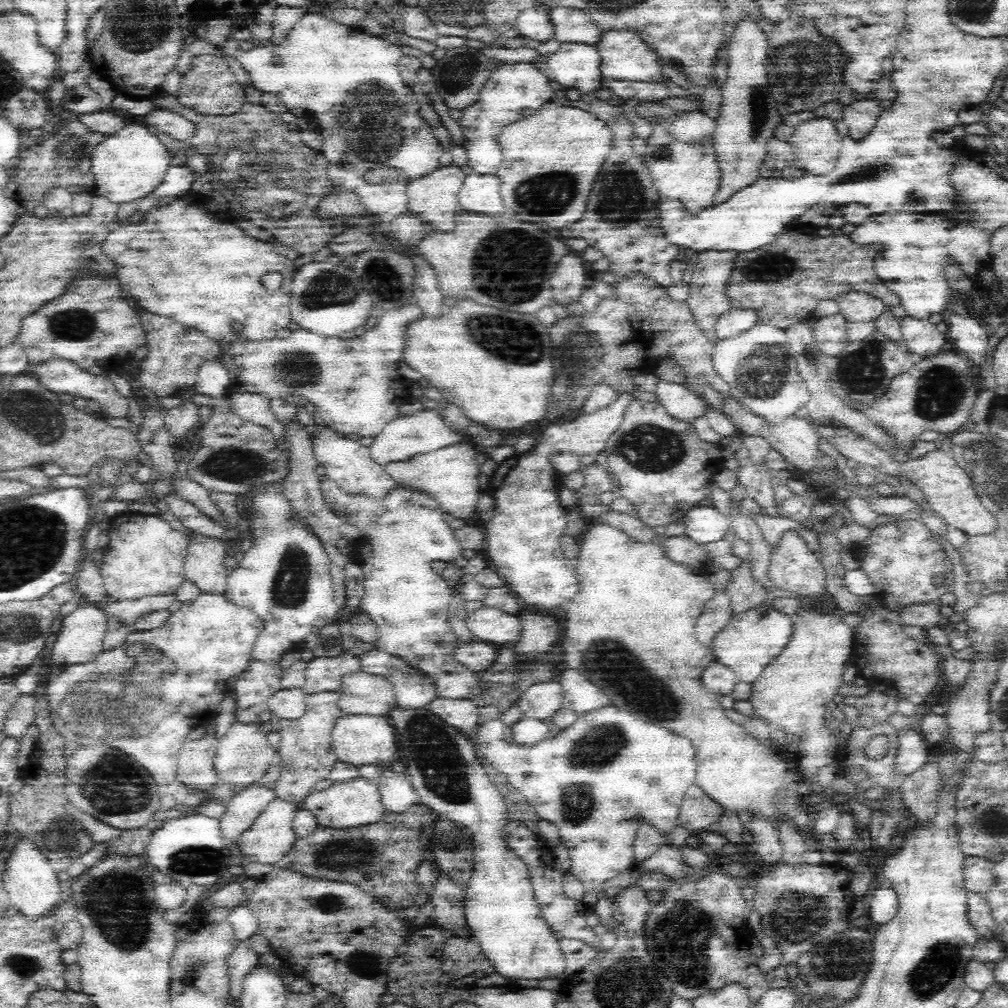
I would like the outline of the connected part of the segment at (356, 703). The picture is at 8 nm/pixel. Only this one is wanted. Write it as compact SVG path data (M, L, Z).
M361 671L347 674L338 691L338 706L345 715L388 716L397 707L393 684L382 676Z

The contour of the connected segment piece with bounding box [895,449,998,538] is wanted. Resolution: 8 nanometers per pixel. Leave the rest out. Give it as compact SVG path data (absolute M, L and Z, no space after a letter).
M938 449L906 464L897 465L895 470L923 488L931 508L944 518L948 529L960 530L970 538L996 532L996 517L982 504L971 477L956 463L956 458L951 452Z

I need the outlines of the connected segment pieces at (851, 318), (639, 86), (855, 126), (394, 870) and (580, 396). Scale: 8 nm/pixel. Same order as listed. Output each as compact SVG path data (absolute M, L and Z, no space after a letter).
M845 292L837 301L847 323L873 323L884 310L882 301L862 292Z
M604 79L603 86L613 90L616 95L627 100L660 102L661 100L672 98L670 89L662 81L636 82Z
M861 95L854 98L843 112L843 121L849 128L849 135L852 138L864 138L874 124L878 115L884 110L880 101L875 98L867 98Z
M416 804L403 813L387 812L379 823L360 828L332 828L317 824L314 832L304 838L296 839L292 848L272 864L276 868L292 868L312 876L328 880L350 881L358 884L364 891L372 894L379 902L390 909L403 910L415 904L414 897L422 890L417 878L420 860L426 855L430 858L430 834L434 826L435 812L426 805Z
M644 277L618 281L615 288L617 299L603 299L595 311L558 319L550 330L554 342L553 361L558 372L554 393L562 401L562 412L551 416L552 420L561 418L567 411L577 412L589 396L590 387L600 380L610 384L615 392L632 392L634 374L651 372L653 361L662 356L671 356L686 369L688 384L685 387L692 392L702 380L712 384L718 393L729 392L730 386L713 365L715 343L695 323L684 301L670 301L662 287Z

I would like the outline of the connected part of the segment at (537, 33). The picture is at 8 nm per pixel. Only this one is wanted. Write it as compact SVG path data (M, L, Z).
M534 6L522 11L514 22L514 28L518 30L519 36L541 43L553 38L553 24L548 17L548 8L545 7Z

